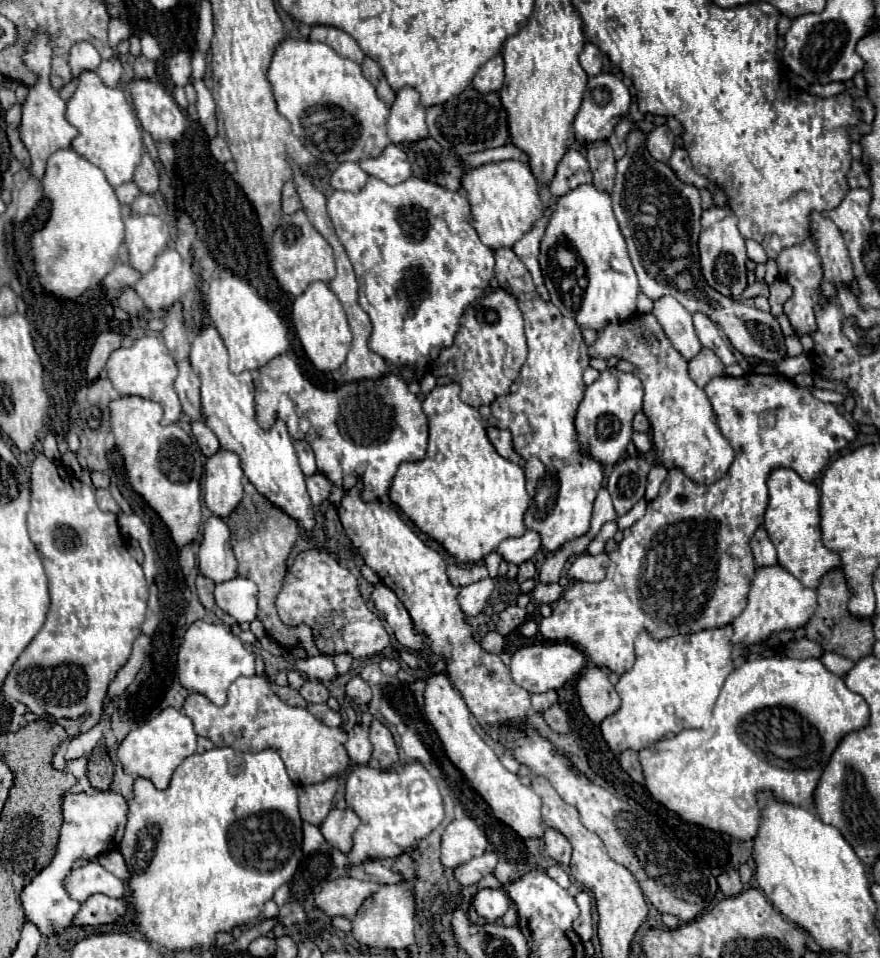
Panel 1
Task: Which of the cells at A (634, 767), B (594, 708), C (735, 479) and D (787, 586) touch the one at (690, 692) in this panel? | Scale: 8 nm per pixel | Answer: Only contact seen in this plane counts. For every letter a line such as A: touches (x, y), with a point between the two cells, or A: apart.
A: touches (628, 749)
B: touches (617, 709)
C: touches (665, 639)
D: touches (732, 634)

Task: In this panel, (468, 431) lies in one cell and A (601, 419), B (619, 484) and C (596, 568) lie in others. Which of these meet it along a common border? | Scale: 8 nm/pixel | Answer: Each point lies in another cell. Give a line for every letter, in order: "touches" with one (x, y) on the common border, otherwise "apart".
A: apart
B: apart
C: apart

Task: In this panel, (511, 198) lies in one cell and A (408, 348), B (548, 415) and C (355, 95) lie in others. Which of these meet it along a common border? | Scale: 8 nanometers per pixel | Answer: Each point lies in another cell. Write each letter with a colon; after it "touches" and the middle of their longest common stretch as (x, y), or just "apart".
A: touches (472, 225)
B: touches (502, 247)
C: apart

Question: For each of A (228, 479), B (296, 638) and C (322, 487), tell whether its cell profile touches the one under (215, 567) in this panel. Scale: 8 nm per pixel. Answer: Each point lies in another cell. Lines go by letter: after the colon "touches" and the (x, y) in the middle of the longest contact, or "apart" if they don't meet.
A: touches (216, 515)
B: touches (235, 556)
C: apart

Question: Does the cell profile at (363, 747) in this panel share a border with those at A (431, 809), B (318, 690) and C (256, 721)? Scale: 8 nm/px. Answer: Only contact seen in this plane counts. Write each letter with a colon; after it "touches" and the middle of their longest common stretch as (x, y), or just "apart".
A: touches (362, 764)
B: apart
C: touches (346, 749)

